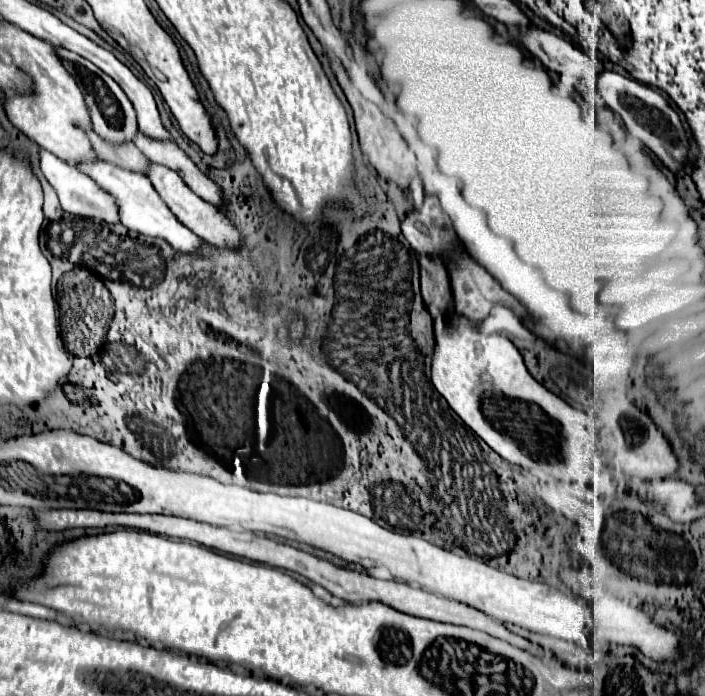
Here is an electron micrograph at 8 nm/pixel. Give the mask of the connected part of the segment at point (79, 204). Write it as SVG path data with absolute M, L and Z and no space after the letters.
M39 150L39 154L41 154L41 170L43 170L45 178L49 180L49 184L55 188L61 208L65 212L81 216L81 218L95 218L95 220L101 220L107 224L119 224L119 212L117 212L117 204L115 204L113 196L107 196L107 192L103 188L99 188L93 178L89 178L87 174L79 172L75 166L65 164L63 160L59 160L57 156L53 156L45 150Z

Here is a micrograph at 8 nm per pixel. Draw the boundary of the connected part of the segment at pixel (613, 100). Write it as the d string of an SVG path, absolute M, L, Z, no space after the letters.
M601 72L597 78L597 92L601 94L603 102L623 118L627 132L637 136L673 174L679 174L685 168L687 154L689 154L689 132L685 130L677 110L671 108L665 96L661 96L655 88L641 84L633 78L625 78L617 72Z

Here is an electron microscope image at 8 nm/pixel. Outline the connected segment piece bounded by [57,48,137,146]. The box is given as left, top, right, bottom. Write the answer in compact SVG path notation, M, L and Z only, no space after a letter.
M57 48L57 54L61 56L63 66L75 76L75 80L81 84L83 94L85 94L85 102L91 110L91 120L93 120L93 130L99 134L99 138L103 138L105 142L117 146L123 142L133 142L133 136L137 136L137 116L135 116L135 108L129 102L129 98L125 96L125 92L115 84L115 80L111 76L107 76L105 72L101 72L95 64L91 64L89 60L77 56L75 52Z

